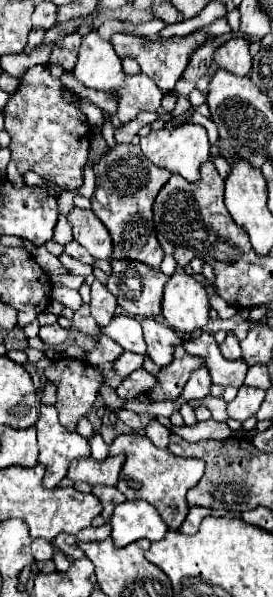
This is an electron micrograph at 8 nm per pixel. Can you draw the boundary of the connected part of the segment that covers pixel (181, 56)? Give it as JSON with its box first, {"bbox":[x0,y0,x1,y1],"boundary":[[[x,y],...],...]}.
{"bbox":[111,27,211,91],"boundary":[[[203,27],[191,35],[185,35],[185,37],[163,37],[159,41],[151,41],[151,39],[145,39],[139,35],[115,33],[111,37],[111,43],[119,57],[133,57],[139,63],[141,73],[151,77],[161,87],[161,91],[171,91],[175,87],[175,83],[179,81],[183,69],[187,67],[191,51],[195,49],[195,45],[201,45],[207,39],[207,35],[211,35],[211,31],[207,31],[207,27]]]}

